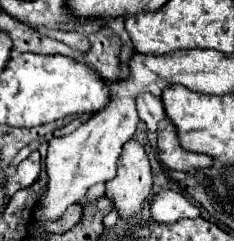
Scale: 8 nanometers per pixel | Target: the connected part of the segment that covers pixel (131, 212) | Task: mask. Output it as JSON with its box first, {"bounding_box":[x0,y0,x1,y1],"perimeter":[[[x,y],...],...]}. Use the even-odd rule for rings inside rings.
{"bounding_box":[106,141,152,221],"perimeter":[[[128,141],[118,159],[118,173],[106,181],[106,197],[114,201],[120,217],[136,221],[138,211],[152,195],[152,175],[144,145]]]}

